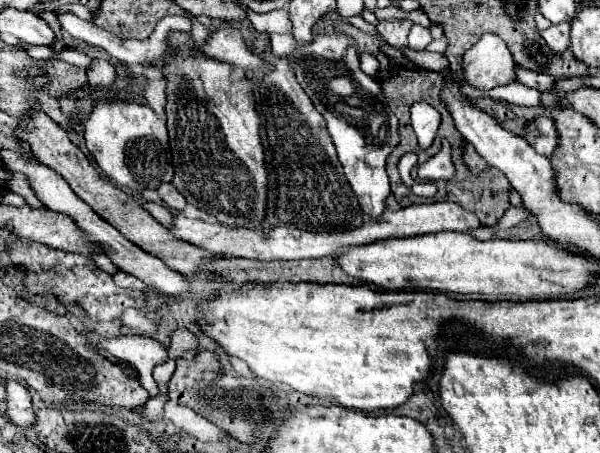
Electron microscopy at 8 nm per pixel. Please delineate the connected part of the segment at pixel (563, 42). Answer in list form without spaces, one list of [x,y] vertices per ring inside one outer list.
[[[556,24],[540,34],[546,40],[546,44],[558,54],[568,50],[568,46],[570,46],[570,24]]]

